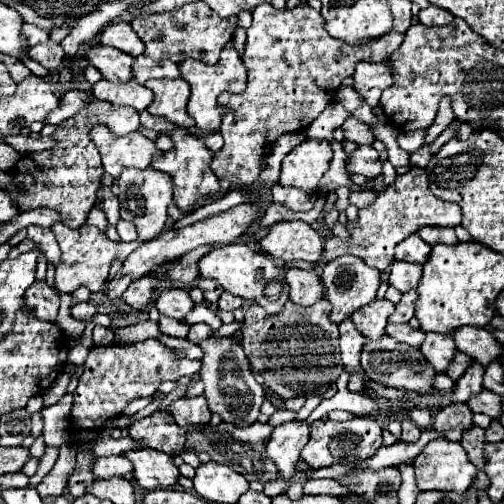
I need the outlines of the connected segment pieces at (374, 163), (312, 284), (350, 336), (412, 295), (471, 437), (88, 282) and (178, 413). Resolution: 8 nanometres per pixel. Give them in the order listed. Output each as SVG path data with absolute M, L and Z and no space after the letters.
M358 147L352 155L348 155L348 173L360 173L368 179L380 175L382 161L378 159L378 151L374 147Z
M288 269L286 271L286 285L290 289L288 297L290 301L298 305L314 305L322 295L324 287L320 283L320 277L316 271L300 271L300 269Z
M344 319L338 325L340 331L340 355L342 355L342 363L348 371L358 371L360 369L360 349L364 345L364 337L356 331L356 327L352 325L350 319Z
M410 289L402 295L400 303L396 305L396 311L388 317L390 323L408 323L414 317L414 301L416 301L416 289Z
M476 425L464 429L460 443L466 449L470 461L480 467L484 463L484 457L482 457L482 451L484 451L484 429L476 427Z
M56 223L52 227L56 241L62 249L62 263L56 267L56 279L54 285L64 291L64 293L72 293L74 289L78 289L80 285L88 287L90 291L100 291L104 287L104 283L108 281L108 271L114 259L126 261L126 257L138 249L144 241L136 239L132 243L126 241L110 241L98 227L90 227L90 225L82 225L78 229L70 229L64 223Z
M202 395L194 399L176 399L168 411L172 413L178 425L198 427L198 425L210 423L210 409Z

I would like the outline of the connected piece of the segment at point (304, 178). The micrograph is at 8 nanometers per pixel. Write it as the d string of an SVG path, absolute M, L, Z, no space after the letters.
M306 139L282 161L280 185L308 193L318 191L318 183L332 159L332 145L326 139Z

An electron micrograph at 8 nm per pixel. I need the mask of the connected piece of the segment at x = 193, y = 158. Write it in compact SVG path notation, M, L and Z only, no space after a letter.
M174 127L168 131L168 137L174 143L174 149L164 151L160 157L156 157L152 161L152 167L164 173L170 173L174 177L174 203L184 209L184 211L192 211L192 207L204 199L210 193L218 193L220 191L220 183L216 179L216 175L210 169L210 159L212 159L212 151L204 145L204 139L190 133L184 127Z

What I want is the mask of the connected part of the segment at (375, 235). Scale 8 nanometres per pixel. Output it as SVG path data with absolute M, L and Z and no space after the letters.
M412 167L404 175L396 175L396 181L378 193L378 199L360 209L358 213L358 225L348 223L348 231L352 235L350 243L338 241L334 235L326 239L322 261L332 261L340 255L356 255L366 261L366 265L376 267L378 271L384 271L394 261L394 247L398 241L408 237L410 233L416 233L424 225L440 225L440 227L456 227L460 223L460 207L456 203L440 201L434 197L434 193L428 187L428 177L424 169Z

